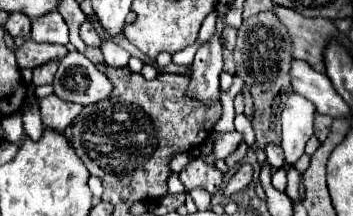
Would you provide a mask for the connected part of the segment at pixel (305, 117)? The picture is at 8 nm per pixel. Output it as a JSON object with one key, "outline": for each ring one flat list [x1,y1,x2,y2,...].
{"outline":[[300,95,288,97,280,123,282,123,282,149,286,155,286,163,296,163,304,153,306,141,312,137,312,119,314,119,314,105]]}

